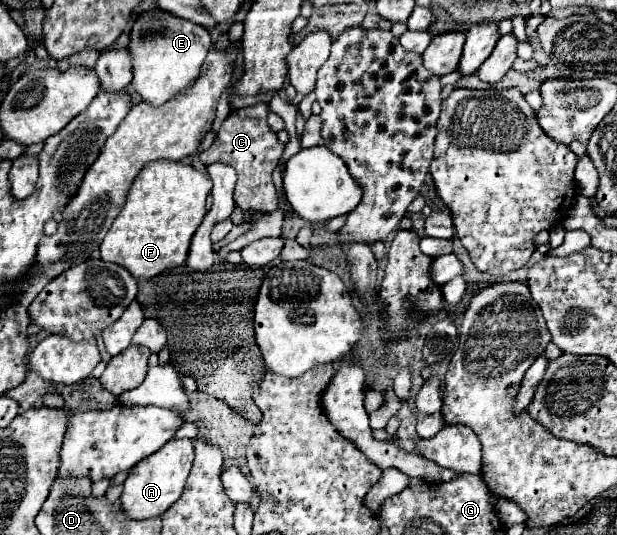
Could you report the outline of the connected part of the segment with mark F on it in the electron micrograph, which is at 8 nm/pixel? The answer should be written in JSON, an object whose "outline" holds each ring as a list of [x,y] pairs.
{"outline":[[[171,160],[147,164],[131,186],[127,204],[99,246],[101,260],[123,266],[137,280],[149,280],[165,270],[181,266],[187,258],[191,236],[207,212],[205,200],[209,190],[209,176],[195,170],[191,164]]]}

